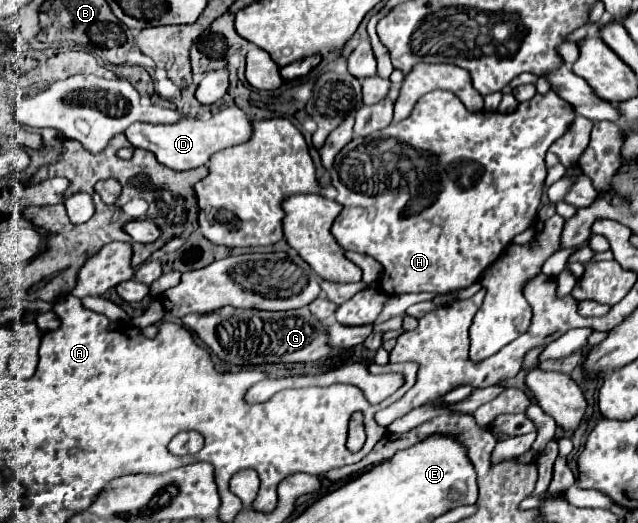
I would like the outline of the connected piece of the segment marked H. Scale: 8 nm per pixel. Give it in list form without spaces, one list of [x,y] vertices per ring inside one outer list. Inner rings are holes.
[[[549,90],[547,94],[537,92],[531,100],[519,102],[517,110],[513,110],[509,114],[489,112],[489,110],[471,112],[463,106],[463,102],[453,92],[429,92],[415,104],[409,118],[405,118],[401,122],[393,122],[391,126],[371,134],[363,142],[351,140],[337,154],[331,174],[333,174],[333,186],[338,192],[336,200],[343,205],[343,212],[335,220],[335,226],[331,232],[345,250],[369,254],[383,264],[383,276],[379,282],[379,290],[385,294],[397,296],[397,294],[405,294],[405,292],[449,292],[455,288],[469,288],[473,282],[479,280],[483,270],[499,258],[499,254],[511,244],[511,240],[535,222],[537,208],[541,202],[543,180],[547,176],[545,152],[559,136],[563,136],[563,132],[569,128],[569,124],[573,120],[575,120],[573,106],[569,102],[565,102],[561,96],[557,96],[555,90]]]

